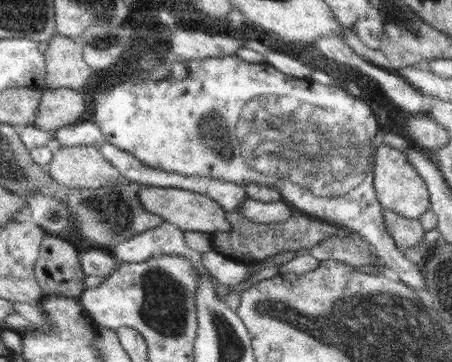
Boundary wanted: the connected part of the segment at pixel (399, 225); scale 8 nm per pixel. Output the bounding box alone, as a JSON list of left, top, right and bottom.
[382,210,425,253]

